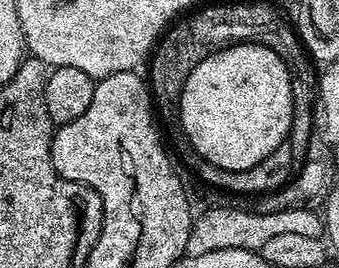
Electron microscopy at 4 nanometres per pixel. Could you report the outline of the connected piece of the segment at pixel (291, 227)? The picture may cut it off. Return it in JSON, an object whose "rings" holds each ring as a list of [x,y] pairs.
{"rings":[[[312,207],[283,209],[281,213],[255,214],[239,208],[209,208],[193,222],[192,239],[201,243],[202,249],[227,250],[228,248],[252,248],[259,250],[263,242],[275,238],[278,234],[307,234],[320,237],[323,232],[323,220],[313,213]]]}

